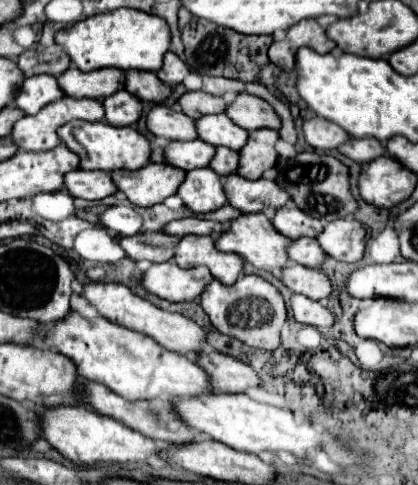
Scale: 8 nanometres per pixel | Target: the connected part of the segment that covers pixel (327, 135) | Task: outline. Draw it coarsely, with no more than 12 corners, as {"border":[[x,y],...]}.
{"border":[[314,116],[302,124],[304,140],[332,150],[350,136],[330,120]]}

